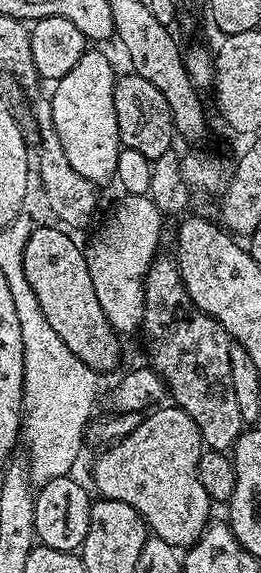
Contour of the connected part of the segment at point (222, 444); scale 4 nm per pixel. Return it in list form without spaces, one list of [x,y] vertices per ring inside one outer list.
[[[158,255],[145,275],[143,291],[143,317],[141,332],[146,332],[146,349],[150,352],[149,364],[165,382],[169,396],[174,396],[173,404],[184,410],[196,423],[202,436],[202,444],[207,450],[226,453],[233,450],[238,436],[244,432],[244,422],[236,394],[232,391],[232,367],[230,366],[230,346],[232,339],[226,328],[207,313],[201,313],[186,293],[177,260],[173,256]]]

